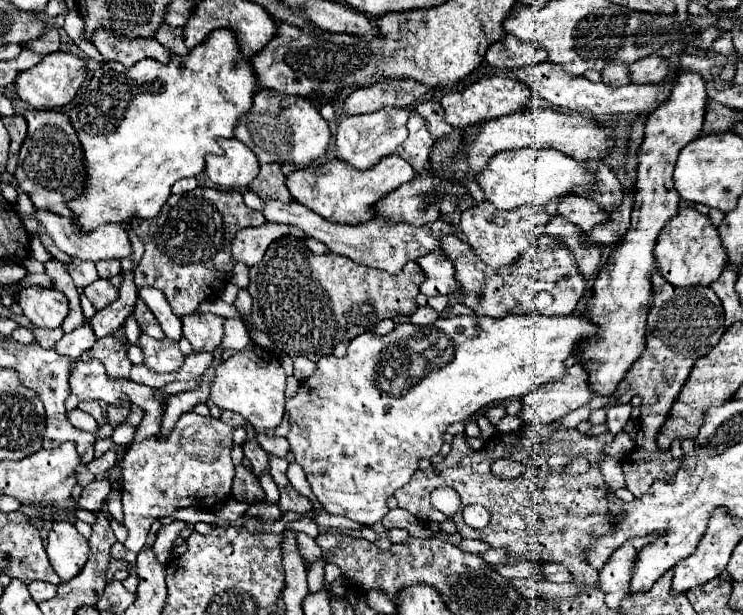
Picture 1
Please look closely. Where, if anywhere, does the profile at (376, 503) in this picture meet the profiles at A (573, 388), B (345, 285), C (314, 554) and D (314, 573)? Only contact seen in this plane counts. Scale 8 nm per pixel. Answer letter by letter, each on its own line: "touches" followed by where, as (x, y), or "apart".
A: touches (550, 381)
B: touches (359, 335)
C: apart
D: apart

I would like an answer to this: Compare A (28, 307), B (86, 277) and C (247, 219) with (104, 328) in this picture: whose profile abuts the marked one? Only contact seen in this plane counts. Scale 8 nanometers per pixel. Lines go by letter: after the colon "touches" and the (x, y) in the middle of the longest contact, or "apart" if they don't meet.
A: apart
B: apart
C: touches (134, 280)

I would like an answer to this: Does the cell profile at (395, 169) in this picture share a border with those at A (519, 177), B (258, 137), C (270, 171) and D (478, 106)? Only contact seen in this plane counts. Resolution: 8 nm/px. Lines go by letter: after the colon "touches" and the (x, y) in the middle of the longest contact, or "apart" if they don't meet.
A: apart
B: touches (308, 164)
C: touches (288, 188)
D: apart

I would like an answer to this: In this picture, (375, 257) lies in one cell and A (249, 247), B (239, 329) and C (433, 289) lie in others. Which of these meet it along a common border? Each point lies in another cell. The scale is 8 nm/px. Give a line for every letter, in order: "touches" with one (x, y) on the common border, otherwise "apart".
A: touches (290, 225)
B: apart
C: touches (428, 253)

